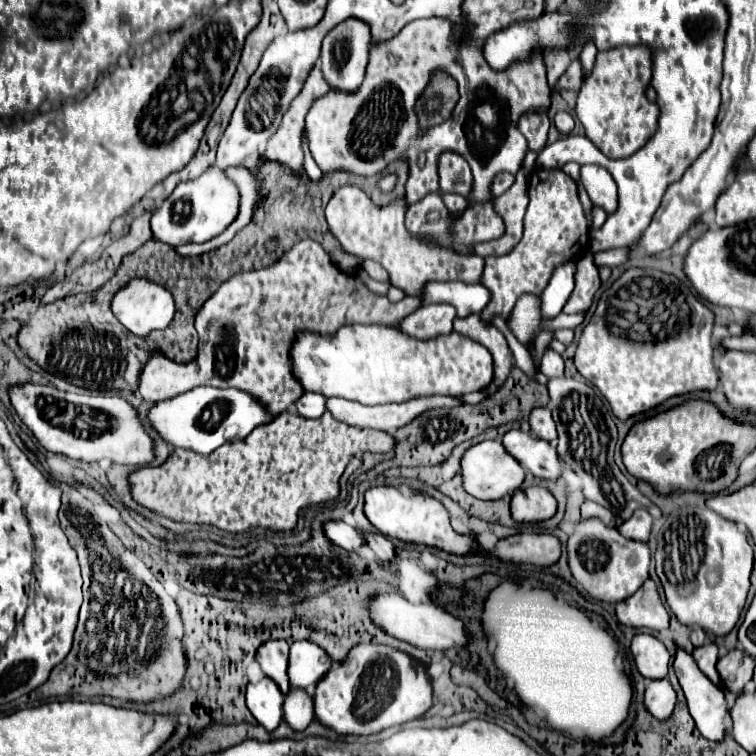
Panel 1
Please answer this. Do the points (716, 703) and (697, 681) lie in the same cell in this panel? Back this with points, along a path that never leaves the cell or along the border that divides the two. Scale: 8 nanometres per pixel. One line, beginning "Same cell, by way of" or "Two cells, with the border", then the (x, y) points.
Same cell, by way of (716, 701)

